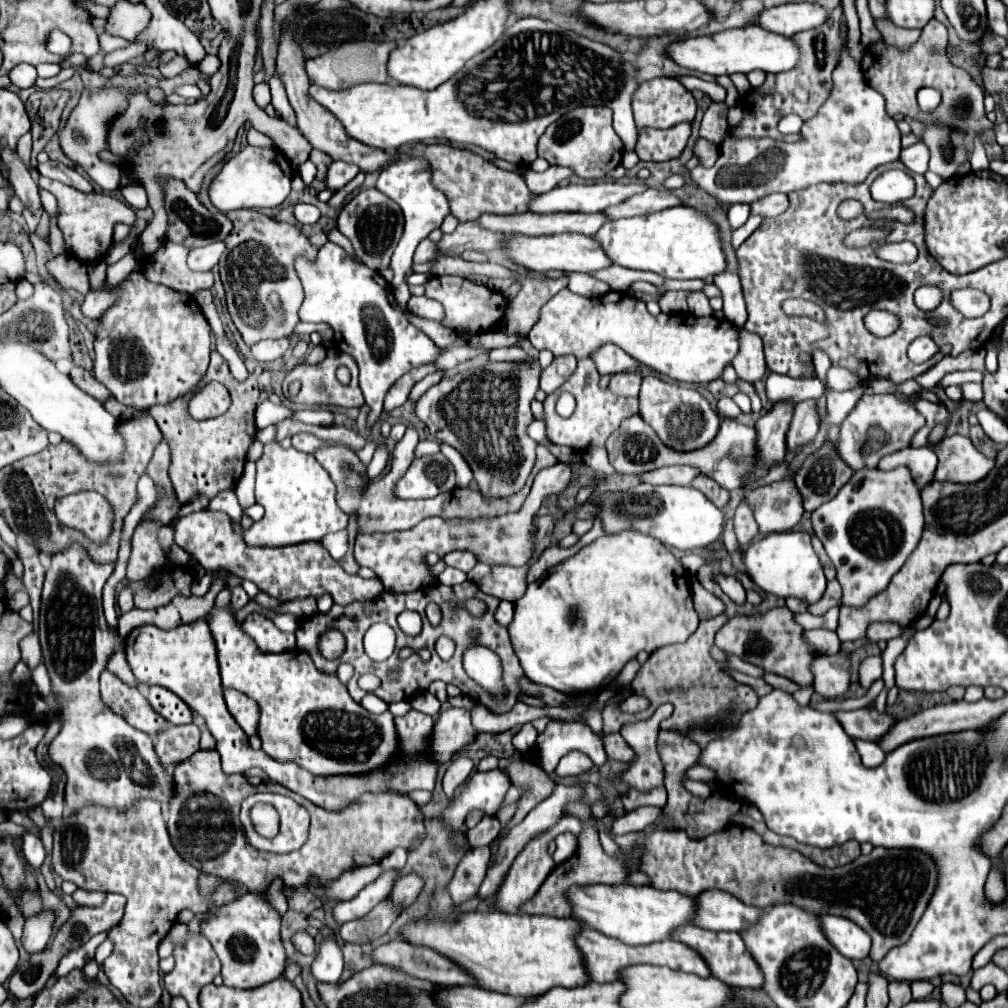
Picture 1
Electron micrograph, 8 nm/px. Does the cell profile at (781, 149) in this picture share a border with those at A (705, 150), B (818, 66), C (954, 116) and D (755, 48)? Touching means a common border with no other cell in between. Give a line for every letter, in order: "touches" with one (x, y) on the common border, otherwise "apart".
A: touches (715, 160)
B: touches (832, 82)
C: touches (875, 89)
D: apart

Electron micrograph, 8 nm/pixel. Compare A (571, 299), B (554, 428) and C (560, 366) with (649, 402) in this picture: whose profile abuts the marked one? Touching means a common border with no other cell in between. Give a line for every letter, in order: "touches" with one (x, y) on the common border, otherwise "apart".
A: touches (674, 381)
B: touches (639, 405)
C: apart

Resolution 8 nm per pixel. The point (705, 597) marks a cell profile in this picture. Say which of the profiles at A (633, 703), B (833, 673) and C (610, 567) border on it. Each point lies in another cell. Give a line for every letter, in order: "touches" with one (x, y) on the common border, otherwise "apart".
A: apart
B: apart
C: touches (692, 601)

